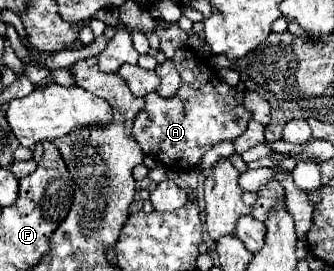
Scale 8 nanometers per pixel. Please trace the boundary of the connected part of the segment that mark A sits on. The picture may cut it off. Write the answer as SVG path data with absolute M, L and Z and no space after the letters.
M188 47L176 49L172 61L182 77L178 93L170 99L148 93L144 97L144 111L134 119L132 135L146 155L158 157L158 161L162 161L172 171L184 173L198 167L204 153L210 151L216 143L226 139L234 141L240 133L244 133L246 123L252 119L252 115L242 105L244 95L226 85L216 75L216 71L206 61L192 55Z

